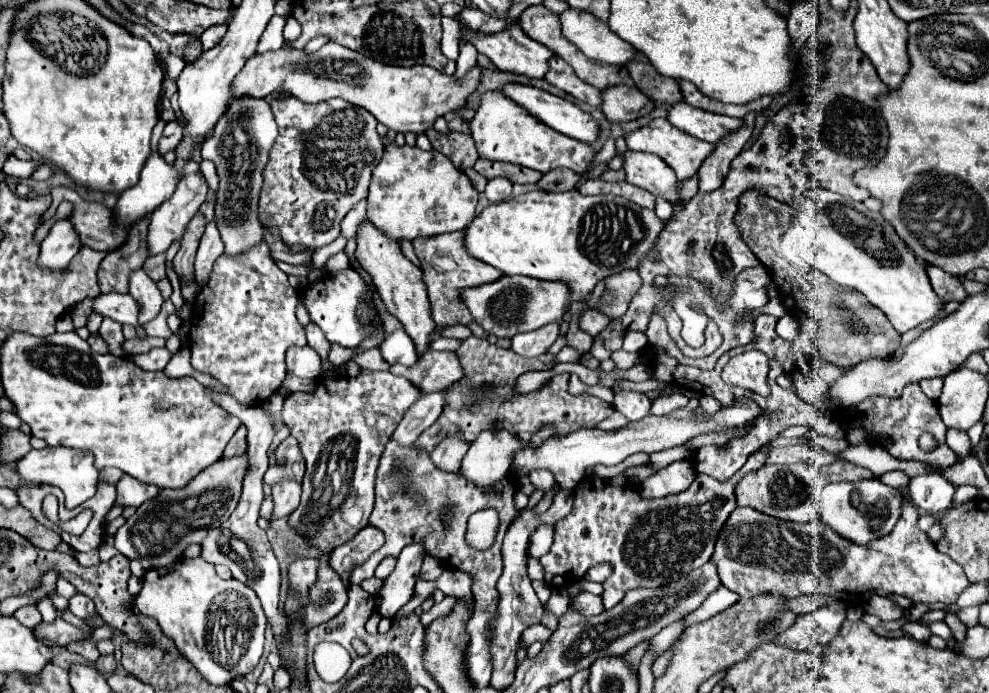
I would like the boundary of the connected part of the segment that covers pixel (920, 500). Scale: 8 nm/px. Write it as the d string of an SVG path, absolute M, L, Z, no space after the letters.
M937 474L911 478L911 482L907 486L909 502L915 508L919 508L927 514L933 514L933 516L941 514L953 506L953 494L955 494L955 486Z

